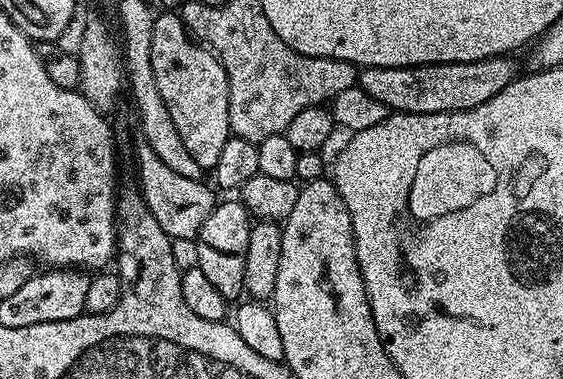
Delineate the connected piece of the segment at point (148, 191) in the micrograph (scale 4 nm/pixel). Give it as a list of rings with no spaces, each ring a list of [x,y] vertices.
[[[141,135],[135,136],[134,161],[138,164],[136,188],[142,194],[148,211],[152,211],[152,219],[156,219],[156,223],[160,223],[160,227],[164,227],[164,231],[172,239],[197,238],[200,227],[204,227],[204,219],[208,219],[208,215],[212,215],[214,210],[215,190],[209,184],[206,186],[205,180],[188,179],[188,175],[172,171],[172,167],[168,167],[168,163],[164,163],[164,159],[160,159],[160,155],[152,151],[152,147],[148,147]]]

